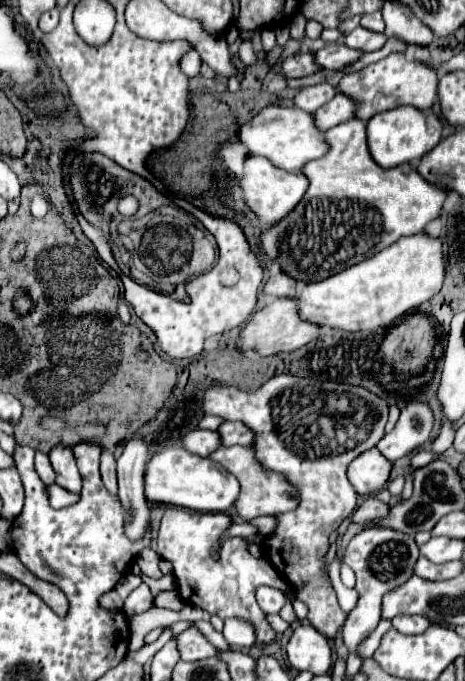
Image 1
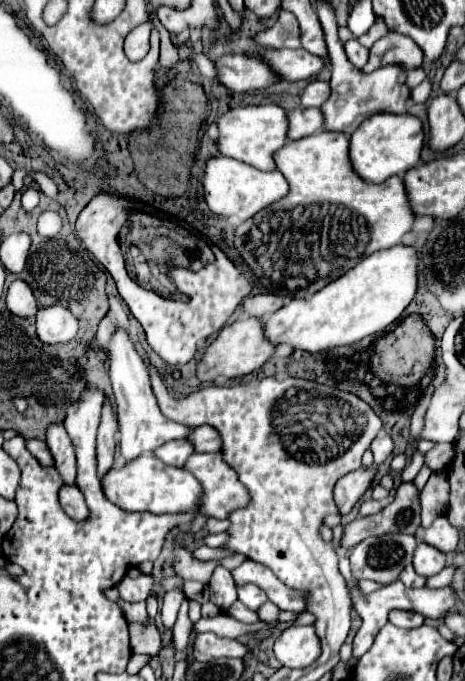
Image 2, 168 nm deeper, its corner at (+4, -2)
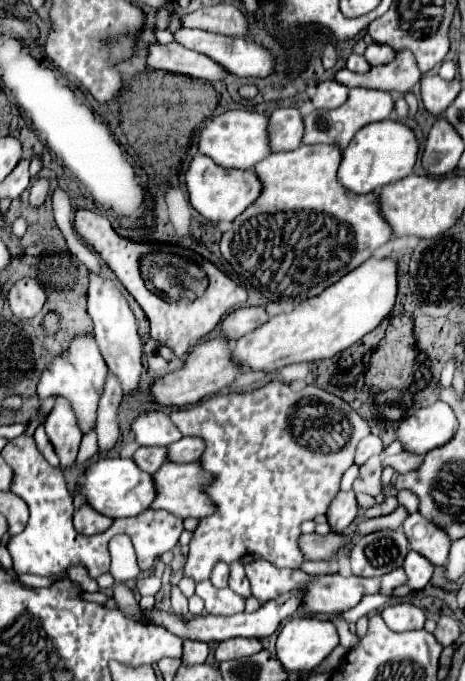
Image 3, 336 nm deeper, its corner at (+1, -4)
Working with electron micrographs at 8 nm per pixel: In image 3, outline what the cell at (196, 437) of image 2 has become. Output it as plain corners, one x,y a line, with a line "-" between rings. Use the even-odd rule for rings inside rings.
181,438
179,442
173,442
167,446
167,456
171,462
177,464
189,464
189,462
197,462
197,458
201,458
205,450
203,440
199,438

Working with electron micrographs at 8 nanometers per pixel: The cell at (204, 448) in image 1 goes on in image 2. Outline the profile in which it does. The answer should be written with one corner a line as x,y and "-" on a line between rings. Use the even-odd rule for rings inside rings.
182,438
182,440
170,440
166,442
164,446
156,448
154,450
154,456
160,458
164,464
170,464
170,466
184,466
186,460
194,454
194,448
190,446
188,438

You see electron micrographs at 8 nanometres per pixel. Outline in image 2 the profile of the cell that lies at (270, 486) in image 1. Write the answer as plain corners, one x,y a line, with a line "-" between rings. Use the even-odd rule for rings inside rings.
220,452
192,454
184,468
192,472
204,486
204,498
200,504
202,514
226,520
234,512
234,508
242,508
246,506
246,502
250,502
246,486
242,486
234,470
230,470
230,466
222,462

